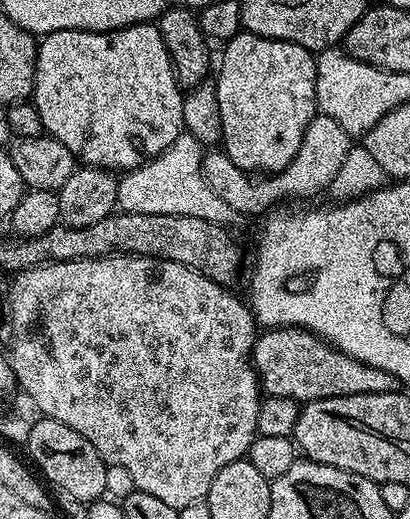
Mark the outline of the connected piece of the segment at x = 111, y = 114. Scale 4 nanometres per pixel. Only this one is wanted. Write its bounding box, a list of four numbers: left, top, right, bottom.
[33,23,184,170]

